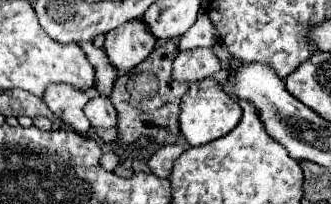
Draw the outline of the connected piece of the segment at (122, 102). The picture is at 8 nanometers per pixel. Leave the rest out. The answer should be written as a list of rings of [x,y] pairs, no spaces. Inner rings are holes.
[[[163,41],[143,63],[139,63],[125,75],[119,75],[111,95],[111,101],[119,113],[117,143],[133,145],[141,141],[141,137],[151,137],[149,141],[155,143],[175,143],[179,139],[179,101],[189,89],[189,83],[175,81],[171,77],[173,59],[177,57],[177,53],[179,49],[173,41]]]

